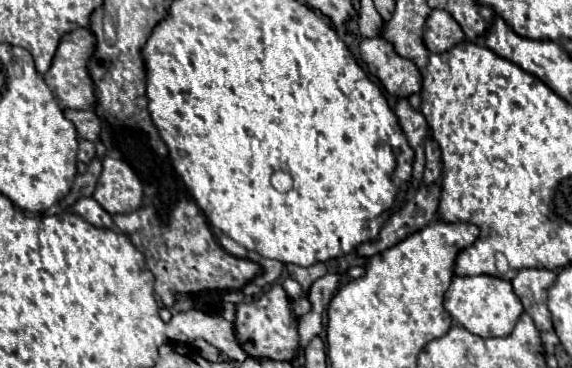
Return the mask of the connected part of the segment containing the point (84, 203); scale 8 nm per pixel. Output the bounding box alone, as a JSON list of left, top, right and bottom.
[73,197,115,229]

